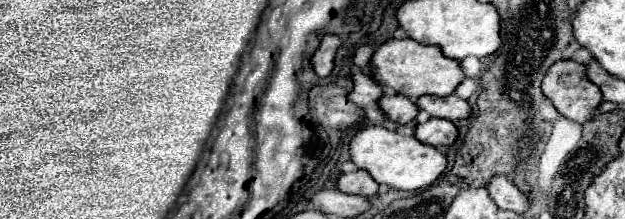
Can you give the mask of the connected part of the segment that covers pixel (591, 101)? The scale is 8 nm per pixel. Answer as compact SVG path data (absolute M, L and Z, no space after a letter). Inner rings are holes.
M558 60L558 62L554 62L554 66L548 68L548 74L544 76L542 92L562 116L566 116L566 118L570 118L570 120L574 120L578 124L584 124L588 120L590 112L596 110L598 104L602 102L600 88L596 84L592 84L588 80L588 76L586 76L586 66L578 64L574 60Z

